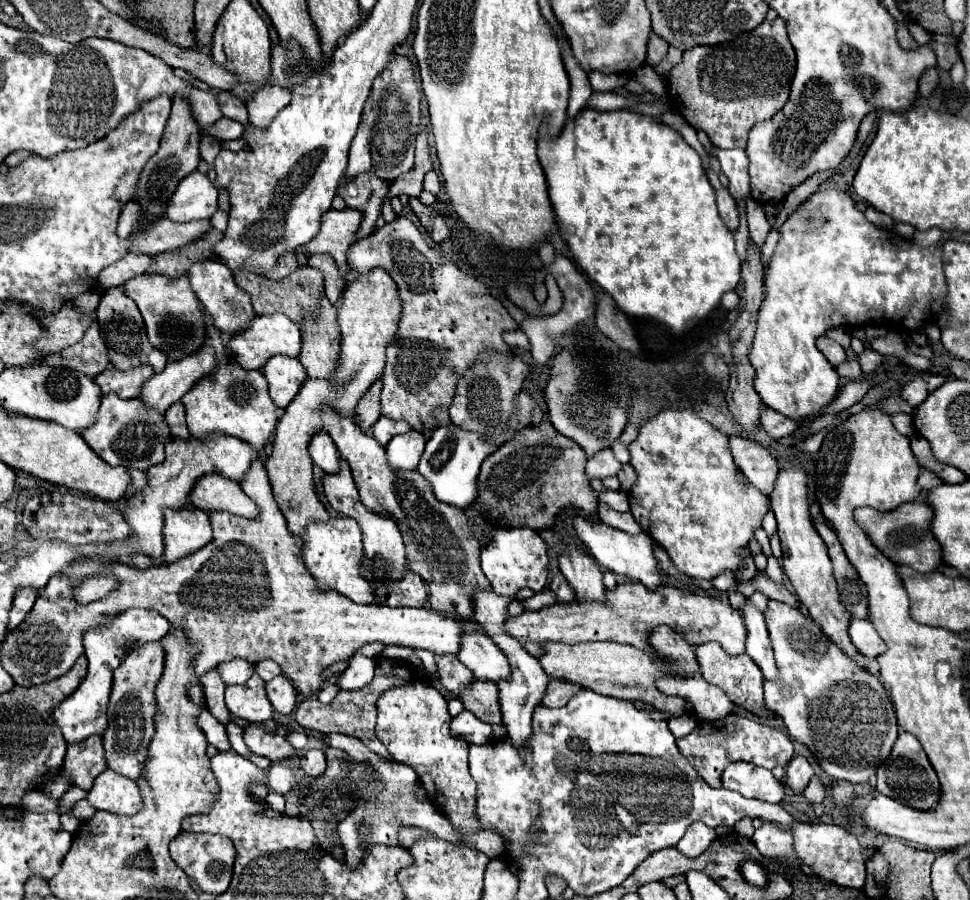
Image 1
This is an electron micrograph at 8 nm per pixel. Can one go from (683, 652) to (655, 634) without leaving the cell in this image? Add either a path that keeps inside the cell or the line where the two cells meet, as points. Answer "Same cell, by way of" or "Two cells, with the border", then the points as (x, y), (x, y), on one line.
Same cell, by way of (661, 644)

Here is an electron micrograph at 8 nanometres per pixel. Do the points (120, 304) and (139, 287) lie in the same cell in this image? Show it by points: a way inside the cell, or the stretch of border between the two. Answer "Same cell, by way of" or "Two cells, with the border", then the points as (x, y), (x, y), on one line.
Two cells, with the border (122, 286), (126, 295), (136, 302), (137, 310), (139, 310), (140, 317), (143, 318), (145, 323), (148, 341), (154, 349), (164, 352), (167, 362)

